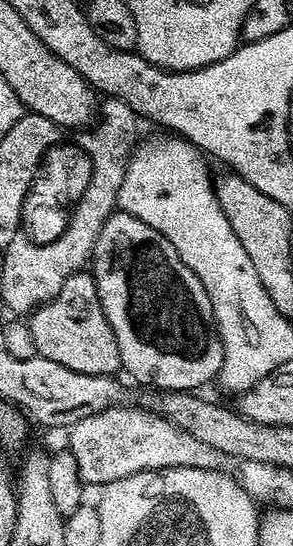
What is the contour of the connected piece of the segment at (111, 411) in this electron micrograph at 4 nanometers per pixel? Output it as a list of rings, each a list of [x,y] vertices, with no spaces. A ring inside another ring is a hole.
[[[111,404],[74,426],[69,427],[68,449],[76,456],[78,474],[83,483],[101,488],[124,476],[141,470],[165,470],[167,466],[203,466],[205,470],[229,471],[232,460],[208,444],[200,444],[196,436],[180,429],[161,413],[141,410],[138,406]]]

